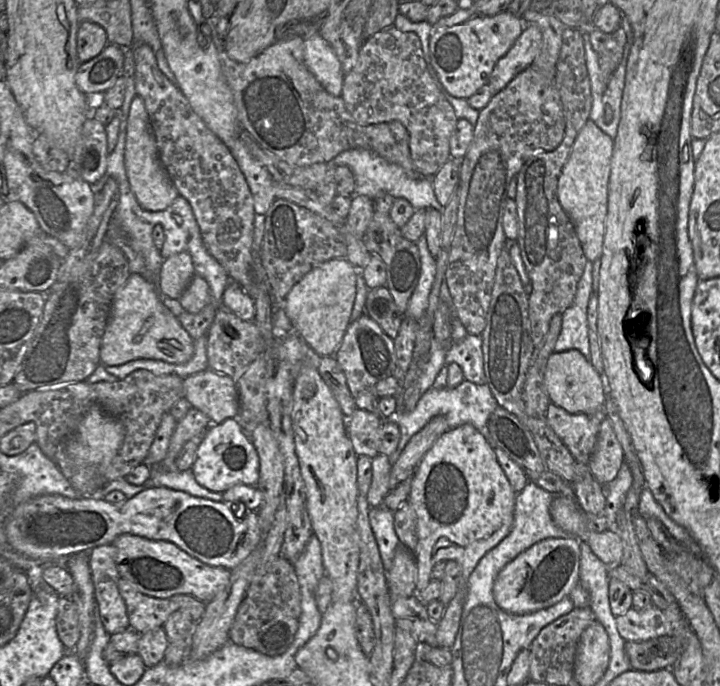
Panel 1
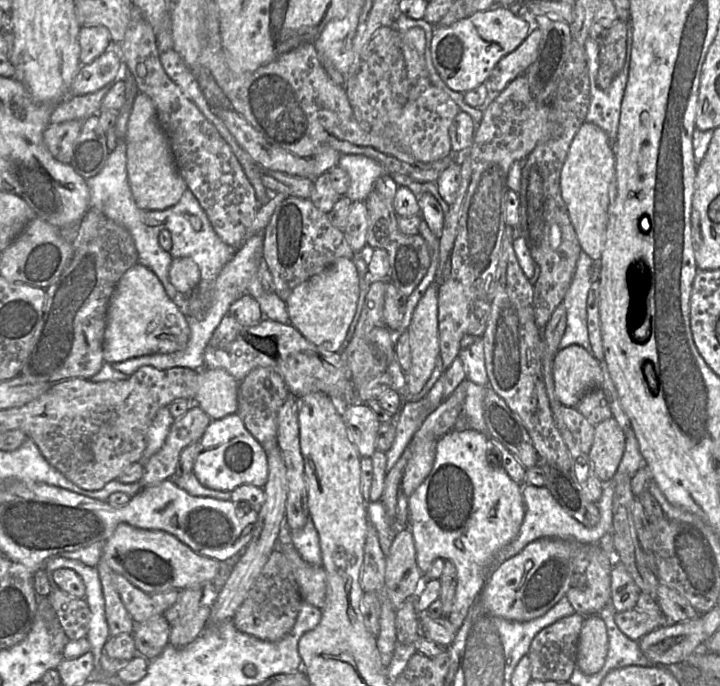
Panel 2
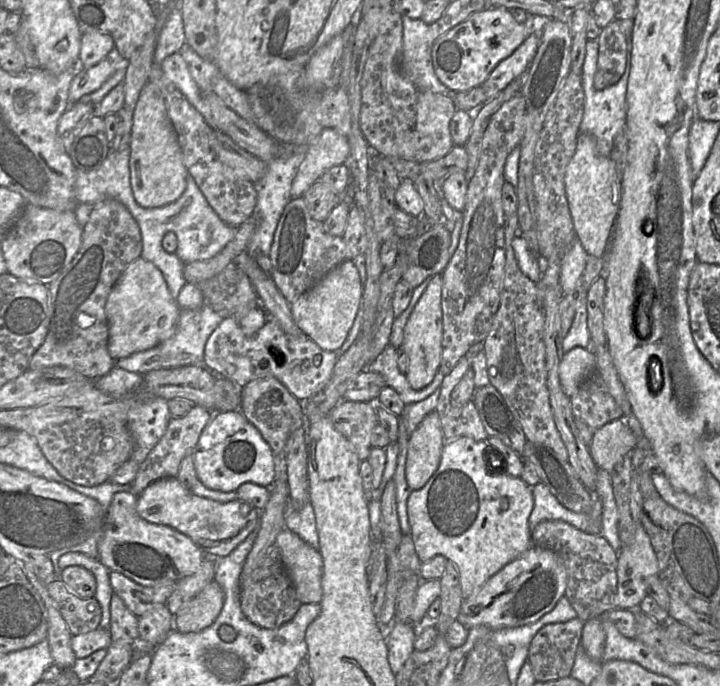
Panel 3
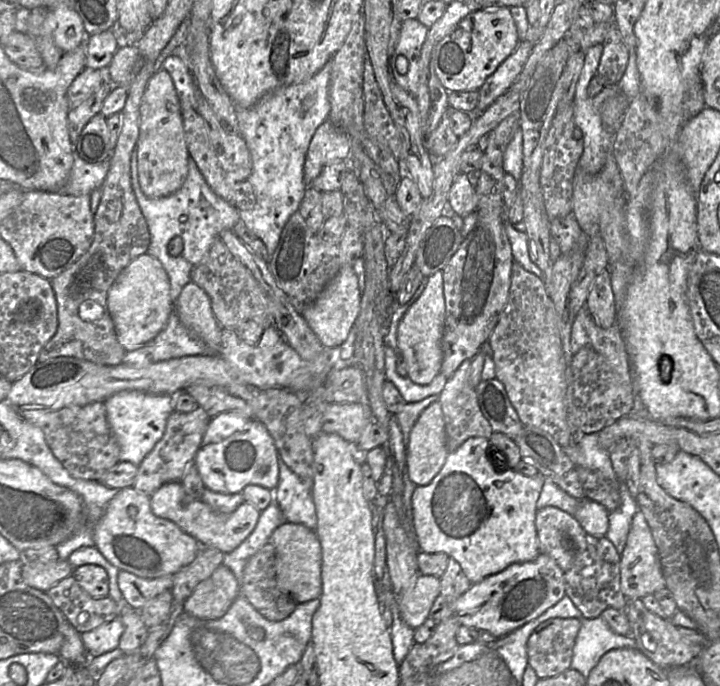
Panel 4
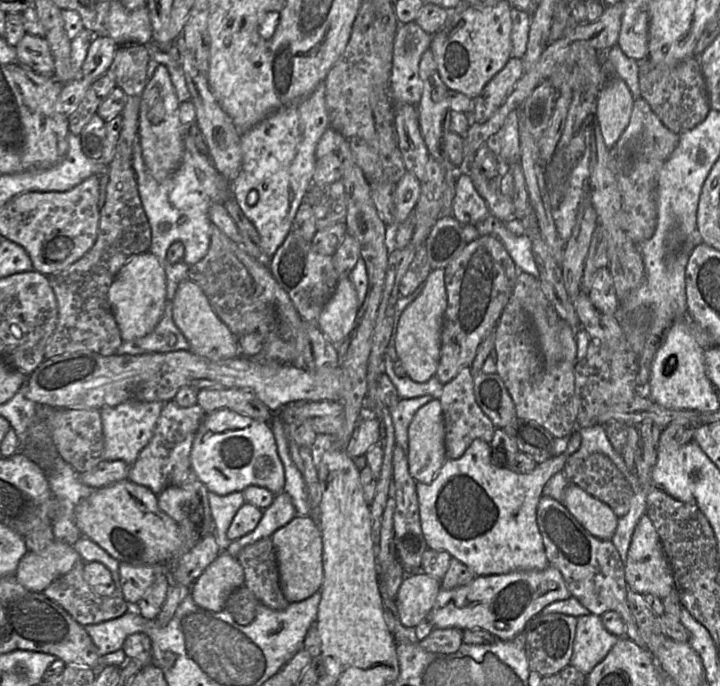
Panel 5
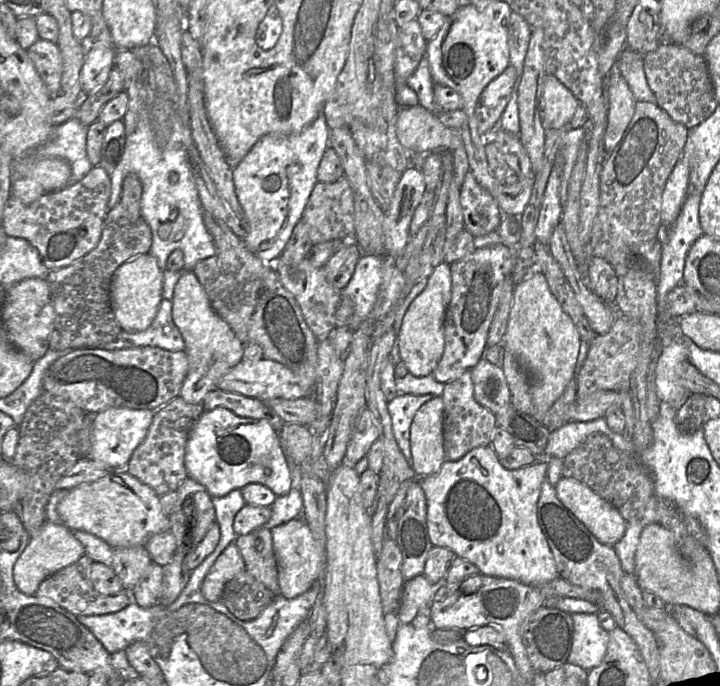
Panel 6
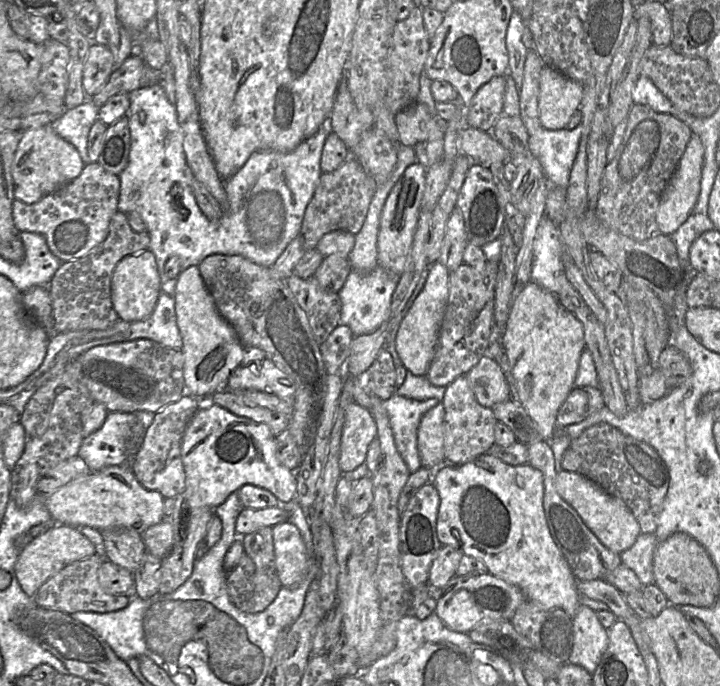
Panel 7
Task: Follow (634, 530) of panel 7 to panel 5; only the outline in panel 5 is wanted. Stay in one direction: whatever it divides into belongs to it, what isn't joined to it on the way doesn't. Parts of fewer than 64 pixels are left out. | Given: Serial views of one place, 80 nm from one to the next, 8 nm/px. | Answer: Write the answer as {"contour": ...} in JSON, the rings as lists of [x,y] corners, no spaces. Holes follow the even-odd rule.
{"contour":[[[569,483],[564,491],[563,504],[594,537],[611,540],[618,517],[606,503],[591,496],[578,485]]]}

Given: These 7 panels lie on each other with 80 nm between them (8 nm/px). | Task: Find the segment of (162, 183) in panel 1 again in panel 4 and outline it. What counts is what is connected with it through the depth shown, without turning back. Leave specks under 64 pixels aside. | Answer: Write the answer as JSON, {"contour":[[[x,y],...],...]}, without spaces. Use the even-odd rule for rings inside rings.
{"contour":[[[158,69],[148,81],[140,104],[137,141],[138,181],[149,198],[161,198],[178,191],[188,176],[188,149],[184,135],[180,100],[168,71]]]}

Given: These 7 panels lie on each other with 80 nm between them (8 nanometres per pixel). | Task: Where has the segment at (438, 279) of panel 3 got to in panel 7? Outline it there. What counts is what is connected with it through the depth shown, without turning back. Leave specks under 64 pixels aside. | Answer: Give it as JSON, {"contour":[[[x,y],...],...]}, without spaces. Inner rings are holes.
{"contour":[[[439,262],[430,266],[426,283],[403,318],[397,336],[396,350],[403,366],[416,376],[426,375],[438,342],[438,330],[449,297],[449,271]]]}

